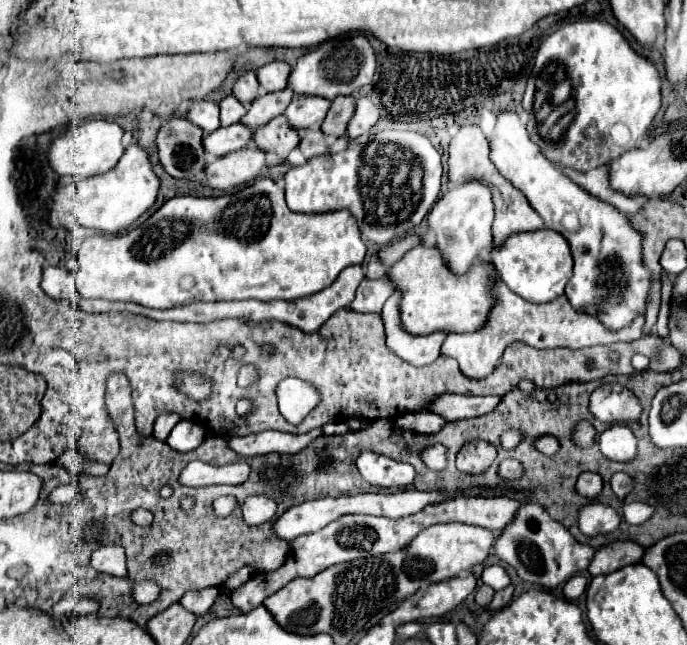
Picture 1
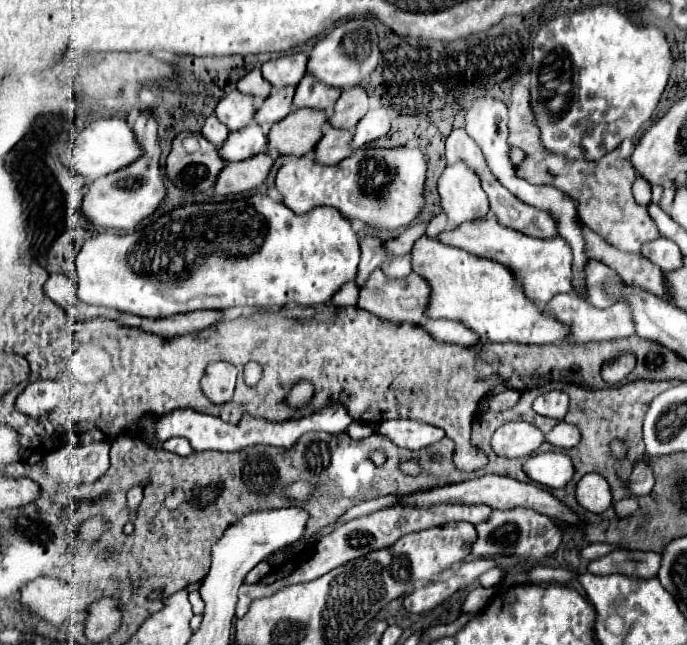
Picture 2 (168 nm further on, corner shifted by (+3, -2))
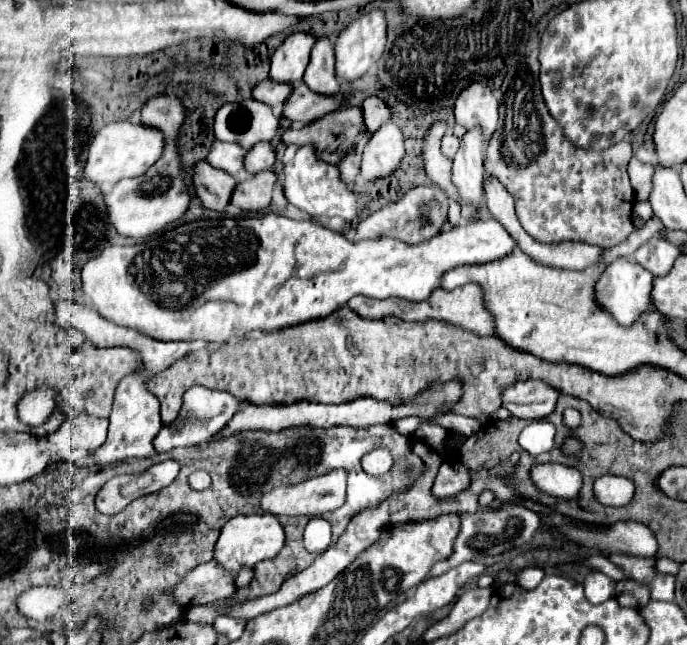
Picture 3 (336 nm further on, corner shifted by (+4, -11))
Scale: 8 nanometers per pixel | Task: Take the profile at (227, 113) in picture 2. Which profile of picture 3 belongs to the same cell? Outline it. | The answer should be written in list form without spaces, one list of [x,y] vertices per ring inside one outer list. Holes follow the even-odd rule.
[[[243,99],[225,103],[215,115],[215,137],[239,143],[249,149],[259,141],[271,141],[279,127],[279,117],[265,103]]]

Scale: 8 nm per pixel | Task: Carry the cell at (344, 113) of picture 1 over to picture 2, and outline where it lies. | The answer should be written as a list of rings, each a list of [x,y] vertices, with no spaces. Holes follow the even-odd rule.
[[[354,86],[342,92],[342,96],[334,106],[334,114],[328,118],[328,122],[334,128],[354,132],[354,126],[364,118],[366,112],[368,112],[368,94],[360,86]]]

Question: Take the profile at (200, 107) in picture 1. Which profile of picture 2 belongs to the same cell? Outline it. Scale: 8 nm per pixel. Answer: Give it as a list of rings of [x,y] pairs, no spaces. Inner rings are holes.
[[[210,116],[210,118],[206,120],[204,128],[202,128],[202,134],[204,134],[204,138],[210,140],[214,146],[222,148],[224,142],[226,142],[226,138],[228,138],[228,134],[230,134],[230,130],[228,130],[216,116]]]

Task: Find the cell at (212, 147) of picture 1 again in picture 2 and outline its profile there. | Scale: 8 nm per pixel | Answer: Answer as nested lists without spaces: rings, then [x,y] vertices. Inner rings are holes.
[[[252,124],[252,126],[246,126],[244,130],[232,132],[226,144],[218,152],[222,158],[226,158],[226,162],[246,160],[264,152],[266,144],[268,144],[268,138],[262,132],[262,128],[258,124]]]

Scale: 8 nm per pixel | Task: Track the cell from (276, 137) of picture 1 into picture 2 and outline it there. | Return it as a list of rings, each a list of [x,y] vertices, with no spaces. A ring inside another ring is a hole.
[[[300,108],[272,126],[268,146],[276,148],[280,154],[304,156],[316,148],[326,122],[328,114],[324,110]]]

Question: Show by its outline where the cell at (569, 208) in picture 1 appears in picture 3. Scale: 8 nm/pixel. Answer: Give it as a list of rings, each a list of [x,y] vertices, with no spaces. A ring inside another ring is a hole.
[[[471,83],[455,101],[457,125],[469,129],[479,127],[485,143],[497,129],[499,107],[503,103],[500,90],[491,90],[481,83]]]

